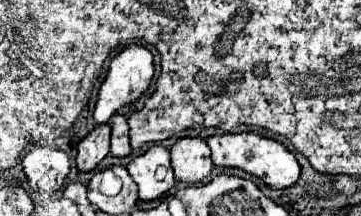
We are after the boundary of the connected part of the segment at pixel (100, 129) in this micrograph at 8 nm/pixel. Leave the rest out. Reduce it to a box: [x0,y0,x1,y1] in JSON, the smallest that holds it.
[76,125,110,173]

